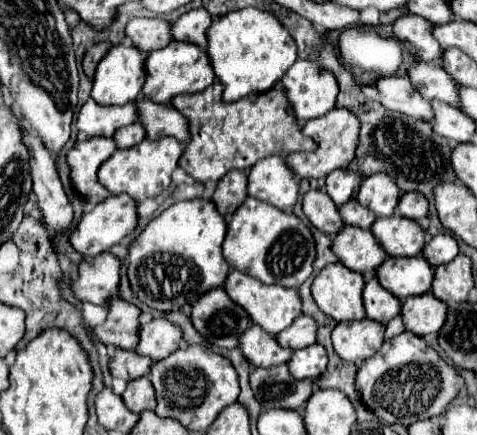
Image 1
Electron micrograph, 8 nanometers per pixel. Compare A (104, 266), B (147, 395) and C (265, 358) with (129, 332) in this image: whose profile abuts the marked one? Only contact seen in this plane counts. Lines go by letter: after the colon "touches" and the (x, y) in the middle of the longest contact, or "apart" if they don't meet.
A: touches (108, 299)
B: apart
C: apart

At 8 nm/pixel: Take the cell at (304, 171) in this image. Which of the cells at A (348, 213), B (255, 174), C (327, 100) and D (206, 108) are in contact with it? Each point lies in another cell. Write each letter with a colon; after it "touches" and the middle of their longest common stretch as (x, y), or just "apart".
A: apart
B: touches (290, 169)
C: touches (319, 116)
D: touches (309, 137)

